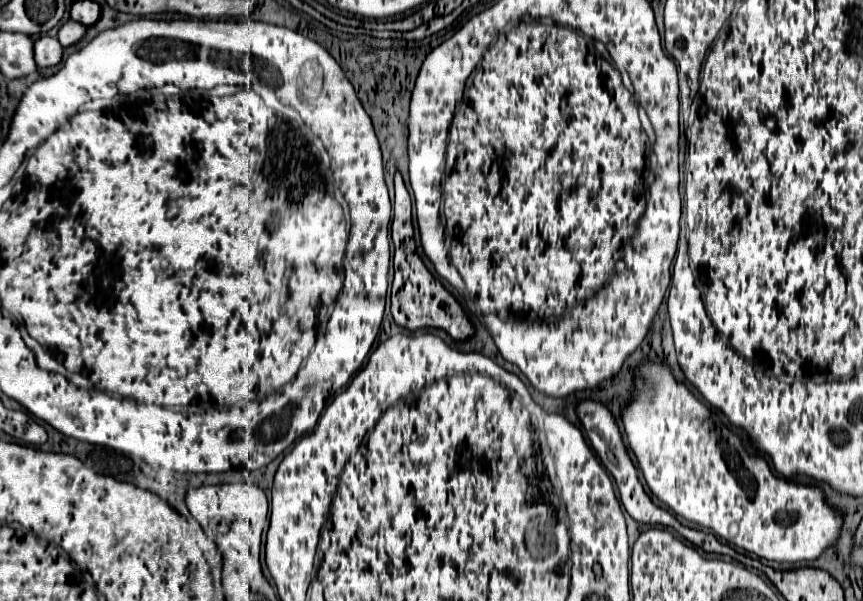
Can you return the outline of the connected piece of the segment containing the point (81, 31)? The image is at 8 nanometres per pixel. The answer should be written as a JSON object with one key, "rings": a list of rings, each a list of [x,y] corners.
{"rings":[[[68,21],[60,27],[58,31],[58,41],[62,43],[62,47],[72,47],[76,43],[80,43],[86,35],[86,27],[82,23],[76,23],[76,21]]]}

